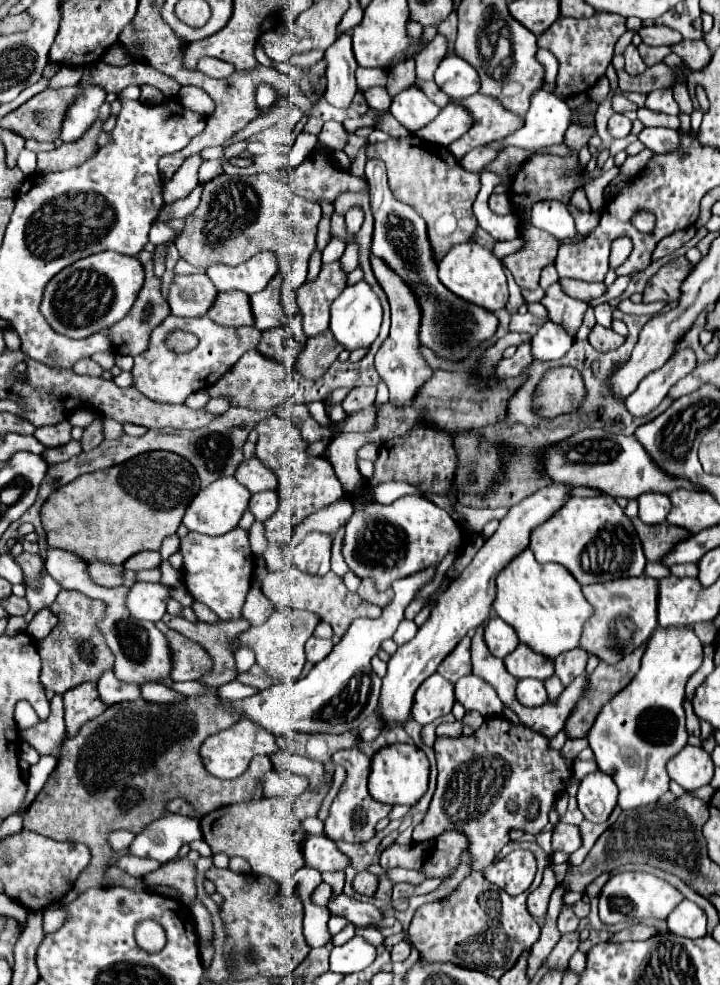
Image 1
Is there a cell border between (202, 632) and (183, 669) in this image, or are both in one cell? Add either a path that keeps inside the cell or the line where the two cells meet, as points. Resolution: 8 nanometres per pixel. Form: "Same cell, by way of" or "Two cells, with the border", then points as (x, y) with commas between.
Two cells, with the border (173, 629), (190, 639), (196, 640), (196, 643), (202, 645), (208, 652), (208, 655), (212, 657), (212, 671), (199, 680)

